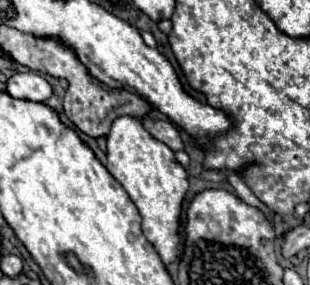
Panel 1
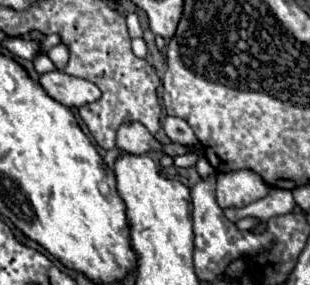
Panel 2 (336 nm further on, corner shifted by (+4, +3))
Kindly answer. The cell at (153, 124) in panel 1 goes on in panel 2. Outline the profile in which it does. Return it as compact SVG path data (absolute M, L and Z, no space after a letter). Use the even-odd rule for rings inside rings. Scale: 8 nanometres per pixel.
M125 122L125 124L121 124L119 130L117 130L115 144L117 144L119 150L129 152L129 154L143 154L143 152L149 152L149 150L163 150L169 156L177 156L177 154L171 154L173 144L161 146L149 134L149 130L143 124L137 124L137 122Z

